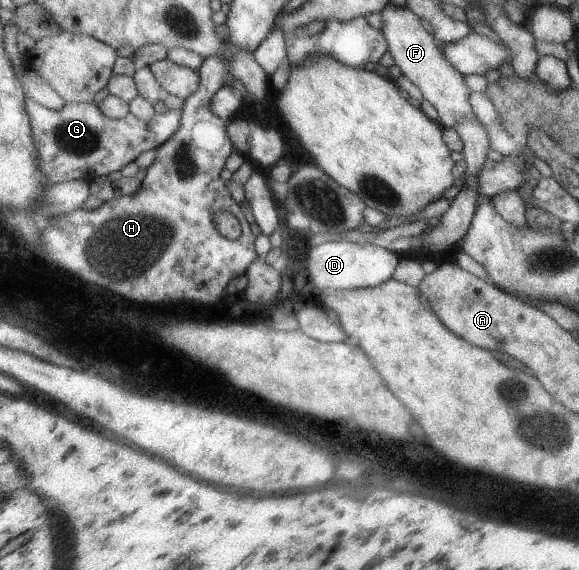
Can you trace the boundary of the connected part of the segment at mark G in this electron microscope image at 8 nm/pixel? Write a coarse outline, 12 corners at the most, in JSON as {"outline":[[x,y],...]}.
{"outline":[[28,97],[49,185],[111,176],[180,132],[185,110],[145,120],[95,101]]}

